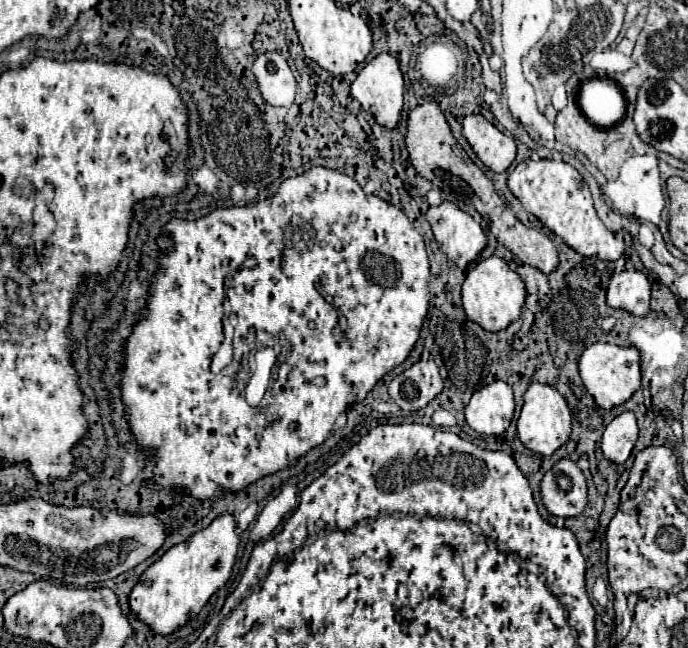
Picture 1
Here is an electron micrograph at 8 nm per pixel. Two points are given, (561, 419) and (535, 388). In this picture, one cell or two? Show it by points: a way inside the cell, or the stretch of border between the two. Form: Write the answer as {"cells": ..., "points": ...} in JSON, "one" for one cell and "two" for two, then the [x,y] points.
{"cells":"one","points":[[545,406]]}

